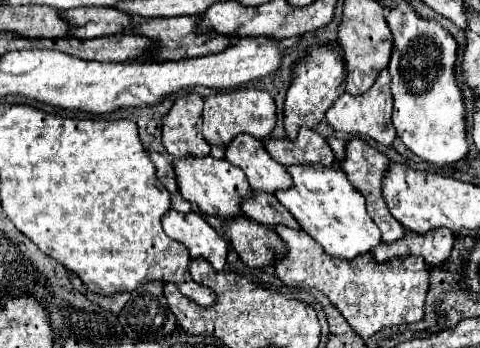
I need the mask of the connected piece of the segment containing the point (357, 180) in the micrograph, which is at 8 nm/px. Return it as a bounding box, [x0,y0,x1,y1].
[340,139,406,243]

